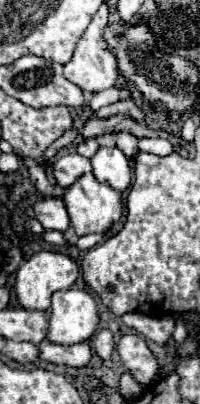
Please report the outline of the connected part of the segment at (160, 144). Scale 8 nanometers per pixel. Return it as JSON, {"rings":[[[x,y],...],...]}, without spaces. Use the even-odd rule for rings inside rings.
{"rings":[[[139,138],[139,150],[143,152],[153,152],[157,156],[167,156],[169,152],[173,152],[173,146],[169,140],[165,138]]]}

